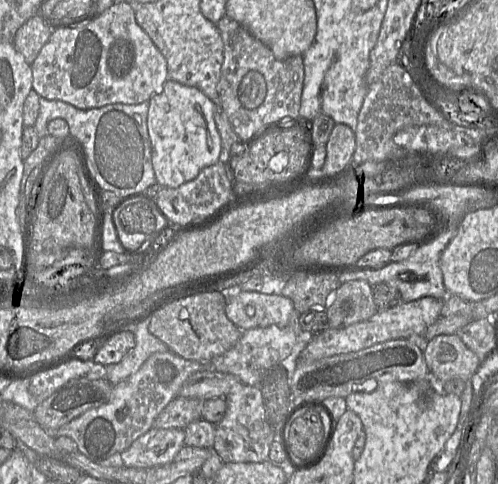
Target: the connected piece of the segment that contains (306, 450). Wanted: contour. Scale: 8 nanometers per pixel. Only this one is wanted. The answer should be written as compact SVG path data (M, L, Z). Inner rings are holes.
M314 407L300 411L292 419L285 437L291 454L301 465L317 460L328 446L320 415Z

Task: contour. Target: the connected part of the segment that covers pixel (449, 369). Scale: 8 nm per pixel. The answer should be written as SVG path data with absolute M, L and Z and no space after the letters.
M456 334L438 335L428 341L423 350L430 376L439 382L447 381L451 378L461 378L469 380L477 371L482 359L479 358Z

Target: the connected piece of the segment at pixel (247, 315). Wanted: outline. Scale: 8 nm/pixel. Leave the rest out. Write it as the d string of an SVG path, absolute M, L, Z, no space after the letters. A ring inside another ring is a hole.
M242 290L234 297L227 297L226 315L240 330L276 325L278 327L291 326L298 336L301 334L299 313L296 312L291 299L283 295Z

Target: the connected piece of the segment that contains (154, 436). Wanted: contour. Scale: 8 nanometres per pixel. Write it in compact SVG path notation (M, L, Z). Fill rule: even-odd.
M152 428L120 455L125 467L147 468L170 463L185 446L183 429Z

